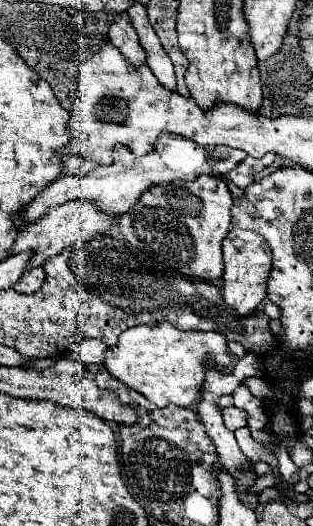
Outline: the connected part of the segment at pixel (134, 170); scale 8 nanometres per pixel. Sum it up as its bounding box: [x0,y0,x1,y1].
[22,135,246,221]

